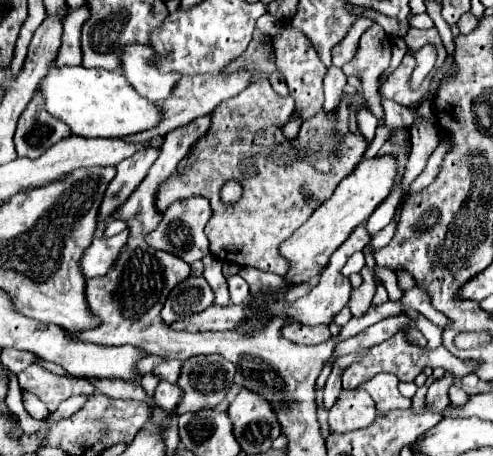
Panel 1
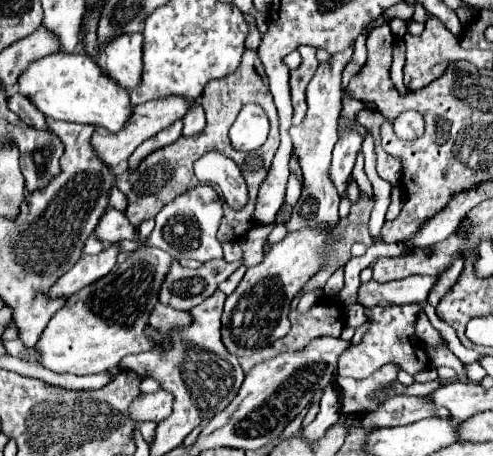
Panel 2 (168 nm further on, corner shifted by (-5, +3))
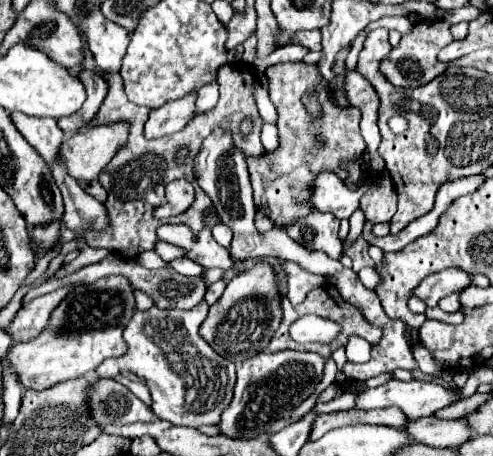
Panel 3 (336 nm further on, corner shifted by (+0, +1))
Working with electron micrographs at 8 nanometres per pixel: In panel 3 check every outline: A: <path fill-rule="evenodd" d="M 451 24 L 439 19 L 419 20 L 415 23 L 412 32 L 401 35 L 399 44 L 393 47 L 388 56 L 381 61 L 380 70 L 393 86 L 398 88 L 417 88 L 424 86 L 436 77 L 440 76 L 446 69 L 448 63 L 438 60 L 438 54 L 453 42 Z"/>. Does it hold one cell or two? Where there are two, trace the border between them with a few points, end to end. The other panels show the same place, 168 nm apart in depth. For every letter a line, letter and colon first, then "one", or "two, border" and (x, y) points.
A: one

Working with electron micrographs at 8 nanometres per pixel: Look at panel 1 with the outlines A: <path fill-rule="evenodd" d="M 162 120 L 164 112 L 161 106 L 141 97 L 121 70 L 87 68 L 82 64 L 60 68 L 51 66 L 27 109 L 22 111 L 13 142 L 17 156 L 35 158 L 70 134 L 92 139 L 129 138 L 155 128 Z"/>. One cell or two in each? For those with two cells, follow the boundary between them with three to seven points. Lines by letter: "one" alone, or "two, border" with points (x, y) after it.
A: two, border (39, 87), (43, 96), (44, 107), (51, 114), (61, 118), (71, 133)

